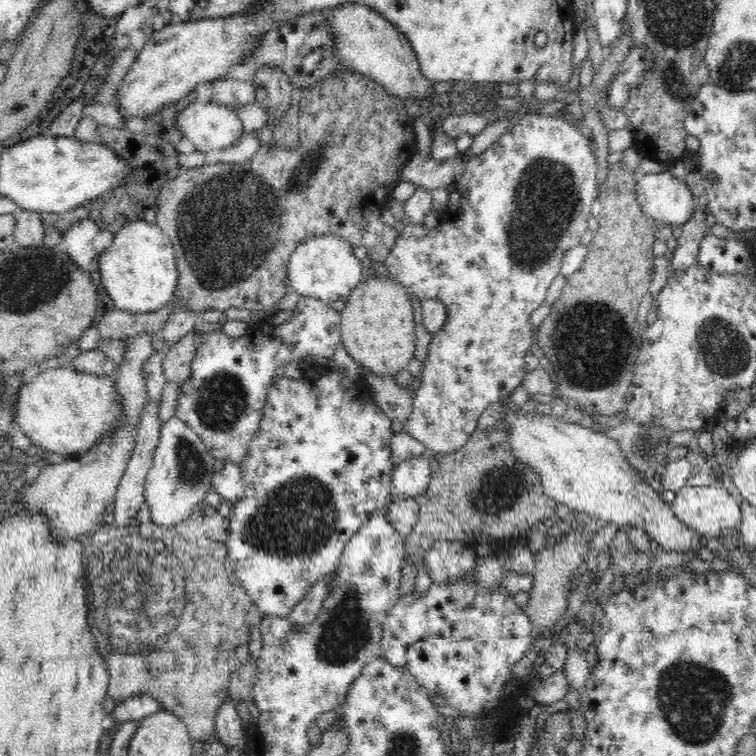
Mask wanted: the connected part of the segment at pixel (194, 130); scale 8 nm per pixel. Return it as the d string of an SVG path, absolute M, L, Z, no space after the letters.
M190 103L175 118L182 138L192 141L194 150L208 152L229 148L242 138L242 122L233 107L215 103Z

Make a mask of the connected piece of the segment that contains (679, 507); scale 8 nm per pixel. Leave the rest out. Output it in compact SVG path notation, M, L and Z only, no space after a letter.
M720 485L713 486L684 486L681 490L669 496L674 508L676 519L688 526L694 533L701 536L714 536L720 534L726 528L738 528L738 522L742 518L742 508L738 502Z

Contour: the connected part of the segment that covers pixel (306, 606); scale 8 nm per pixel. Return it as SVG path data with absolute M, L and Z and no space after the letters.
M334 572L328 573L316 581L306 596L296 606L292 607L288 620L293 623L295 628L310 626L316 620L316 616L320 614L324 599L328 594L328 586L330 586L333 574Z

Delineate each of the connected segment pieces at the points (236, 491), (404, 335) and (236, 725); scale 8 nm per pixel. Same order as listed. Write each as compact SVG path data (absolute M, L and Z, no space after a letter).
M226 460L223 469L215 472L212 486L221 500L228 500L234 507L244 499L245 484L241 465Z
M376 277L368 278L352 290L348 302L341 312L341 344L347 350L353 360L359 366L365 366L371 373L378 376L392 376L400 370L404 370L410 360L414 358L416 346L415 311L411 303L411 294L407 288L392 281L392 278L380 279Z
M228 698L216 714L214 737L224 746L227 746L228 749L244 749L246 738L242 730L243 726L243 720L237 711L237 705L231 698Z

